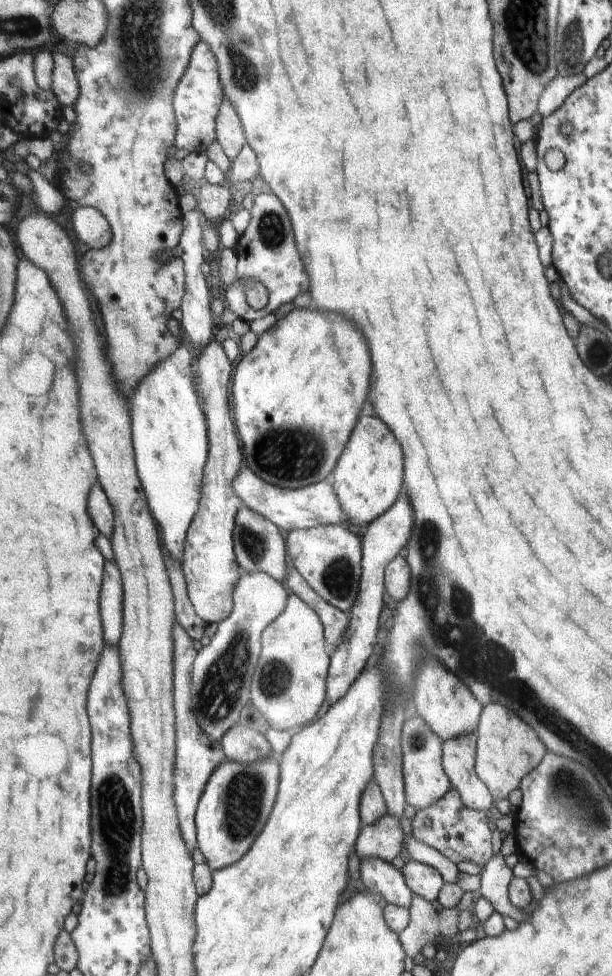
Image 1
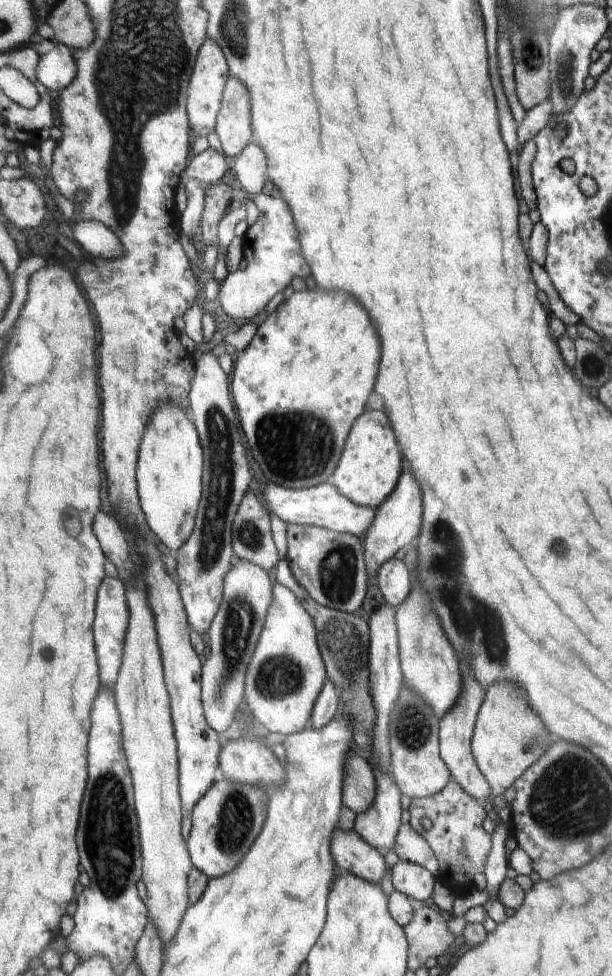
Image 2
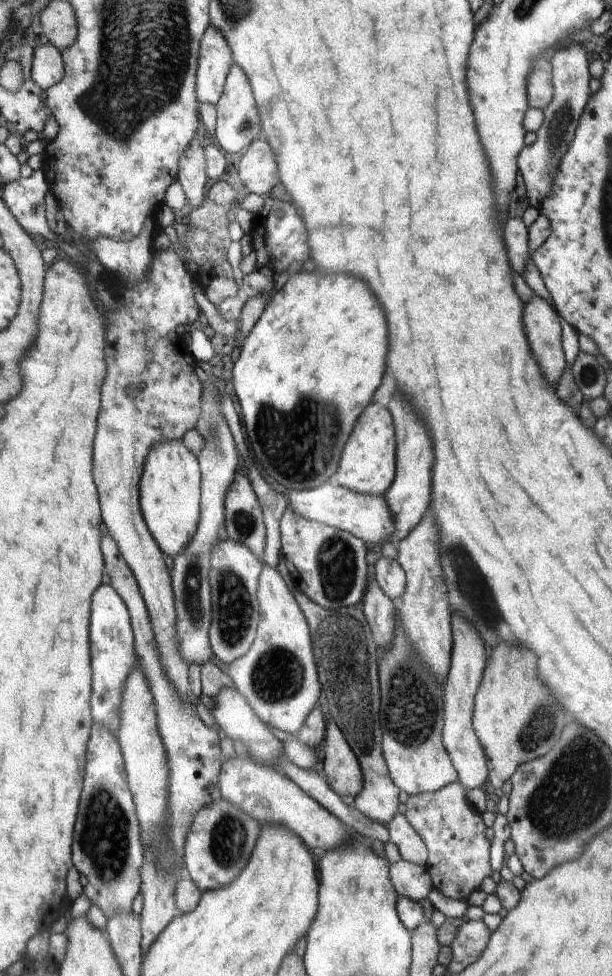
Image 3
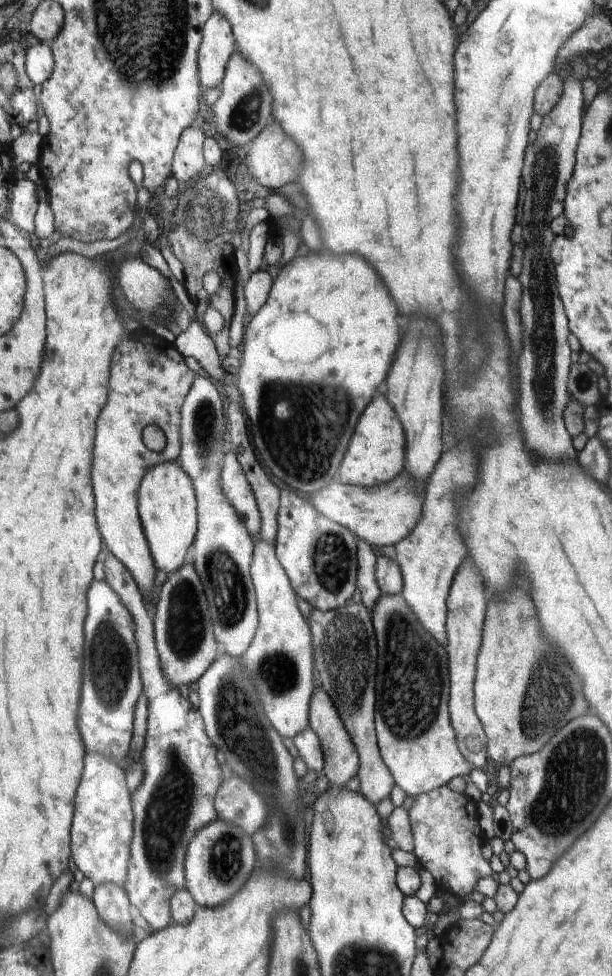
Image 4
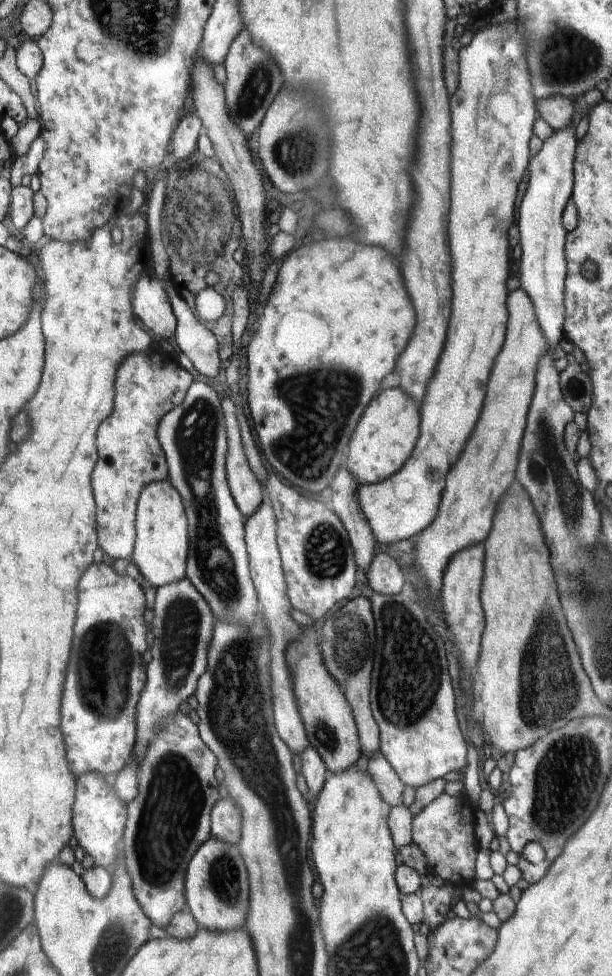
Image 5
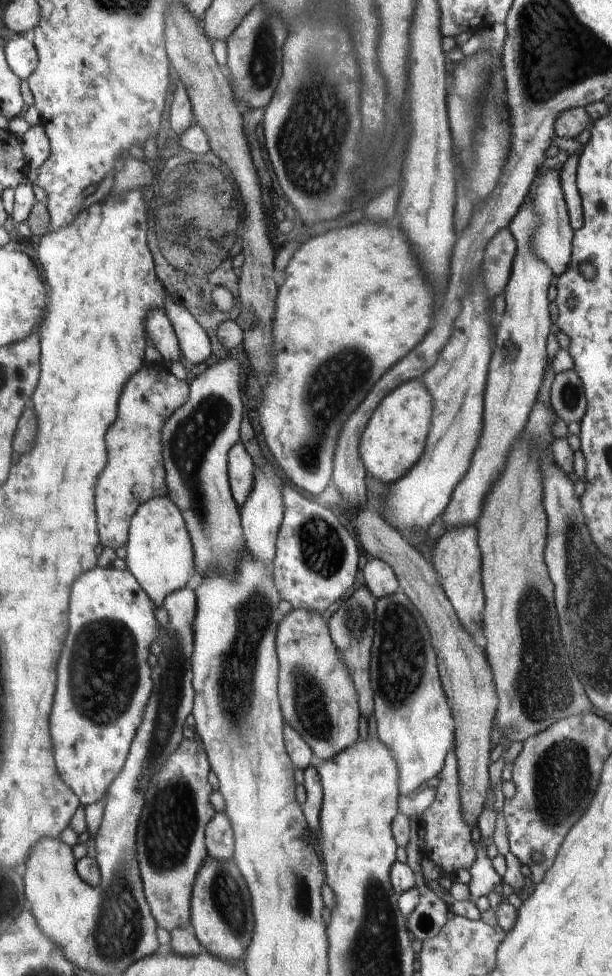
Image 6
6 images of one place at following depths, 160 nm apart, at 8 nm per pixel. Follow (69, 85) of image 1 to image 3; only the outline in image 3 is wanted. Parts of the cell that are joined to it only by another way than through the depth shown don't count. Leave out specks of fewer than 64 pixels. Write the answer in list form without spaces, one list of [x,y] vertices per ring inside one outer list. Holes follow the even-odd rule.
[[[50,42],[35,49],[33,77],[44,92],[60,84],[65,79],[66,71],[63,52],[57,46]]]

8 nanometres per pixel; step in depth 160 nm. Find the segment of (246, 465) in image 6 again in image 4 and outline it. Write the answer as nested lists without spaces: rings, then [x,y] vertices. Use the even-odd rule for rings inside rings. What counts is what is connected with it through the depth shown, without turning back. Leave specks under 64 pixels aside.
[[[197,319],[191,322],[190,328],[176,338],[175,346],[185,356],[196,358],[216,384],[223,388],[228,382],[228,372],[222,364],[214,336]],[[232,451],[227,454],[224,462],[223,485],[232,505],[241,514],[245,527],[255,537],[261,532],[261,511],[257,505],[256,495],[252,494],[252,484],[248,476],[242,472],[241,459]]]

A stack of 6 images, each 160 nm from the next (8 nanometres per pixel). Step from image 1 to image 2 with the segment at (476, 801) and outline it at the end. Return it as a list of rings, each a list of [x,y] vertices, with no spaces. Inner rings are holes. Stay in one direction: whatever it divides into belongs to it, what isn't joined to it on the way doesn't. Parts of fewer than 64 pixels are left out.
[[[472,673],[466,675],[466,698],[462,698],[462,706],[458,706],[458,710],[454,710],[454,714],[450,714],[450,718],[442,717],[440,730],[441,755],[446,766],[450,766],[450,770],[454,770],[452,780],[461,783],[462,790],[479,801],[490,794],[490,785],[482,774],[472,749],[473,730],[479,708],[484,702],[485,689]]]

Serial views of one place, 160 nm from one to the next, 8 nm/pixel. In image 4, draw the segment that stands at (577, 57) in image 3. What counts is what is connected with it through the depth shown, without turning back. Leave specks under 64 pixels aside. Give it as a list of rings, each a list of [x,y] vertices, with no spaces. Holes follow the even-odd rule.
[[[569,71],[563,76],[565,93],[561,100],[554,106],[552,112],[543,116],[540,128],[537,130],[537,139],[530,143],[526,160],[524,160],[524,175],[526,183],[526,196],[523,205],[521,220],[523,240],[522,270],[517,276],[522,287],[521,297],[521,321],[522,328],[522,354],[518,360],[518,372],[520,372],[520,400],[518,408],[522,410],[522,422],[526,422],[526,442],[530,442],[530,450],[538,454],[542,460],[574,460],[578,452],[572,446],[572,435],[565,426],[565,410],[571,401],[566,390],[568,370],[570,370],[570,348],[568,348],[568,321],[561,298],[560,288],[557,286],[556,267],[554,266],[551,249],[556,235],[553,233],[552,222],[564,212],[565,194],[568,192],[569,182],[572,181],[576,168],[577,145],[581,140],[581,129],[584,127],[584,100],[582,90],[576,80],[572,80]]]

